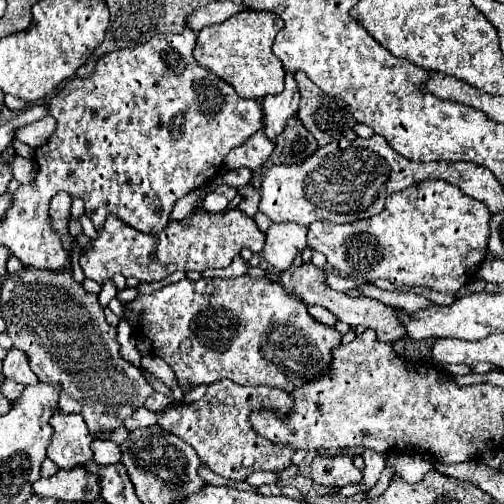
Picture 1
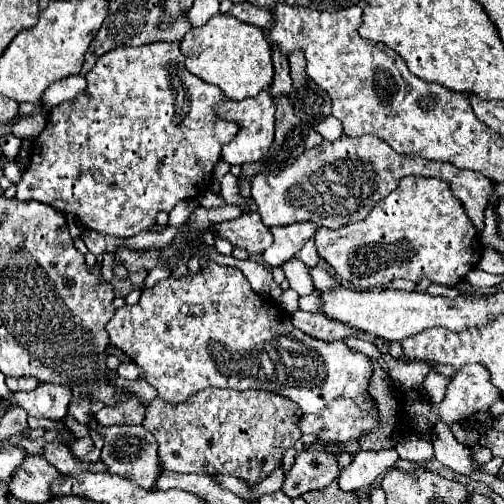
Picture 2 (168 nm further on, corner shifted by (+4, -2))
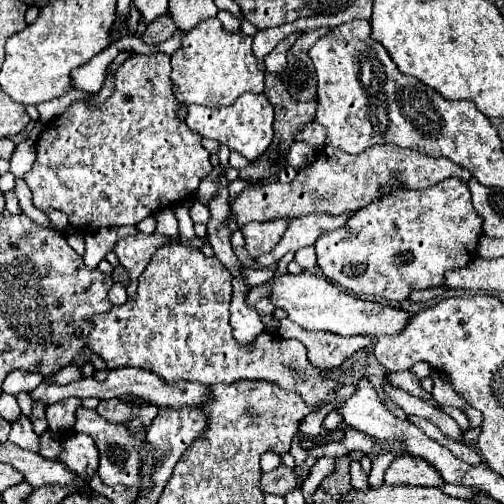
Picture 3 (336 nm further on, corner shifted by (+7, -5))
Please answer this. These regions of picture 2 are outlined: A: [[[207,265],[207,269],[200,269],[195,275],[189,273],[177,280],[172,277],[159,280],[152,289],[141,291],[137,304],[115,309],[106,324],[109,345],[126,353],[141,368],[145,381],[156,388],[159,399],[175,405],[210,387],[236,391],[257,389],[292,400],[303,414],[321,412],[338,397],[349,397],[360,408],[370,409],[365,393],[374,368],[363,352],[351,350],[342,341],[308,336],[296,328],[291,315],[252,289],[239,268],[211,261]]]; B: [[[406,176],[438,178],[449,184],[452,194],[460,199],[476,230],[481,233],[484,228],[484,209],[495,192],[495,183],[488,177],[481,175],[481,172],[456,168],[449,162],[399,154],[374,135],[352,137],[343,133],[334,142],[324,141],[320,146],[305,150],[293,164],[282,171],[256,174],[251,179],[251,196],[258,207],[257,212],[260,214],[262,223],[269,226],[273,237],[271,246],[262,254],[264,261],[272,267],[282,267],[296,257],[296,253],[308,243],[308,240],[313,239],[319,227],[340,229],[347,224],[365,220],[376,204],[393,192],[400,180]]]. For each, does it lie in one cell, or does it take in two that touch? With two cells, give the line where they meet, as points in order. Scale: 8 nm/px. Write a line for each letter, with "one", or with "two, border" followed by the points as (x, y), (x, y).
A: one
B: two, border (269, 227), (271, 225), (286, 225), (295, 221), (312, 221), (318, 227)

